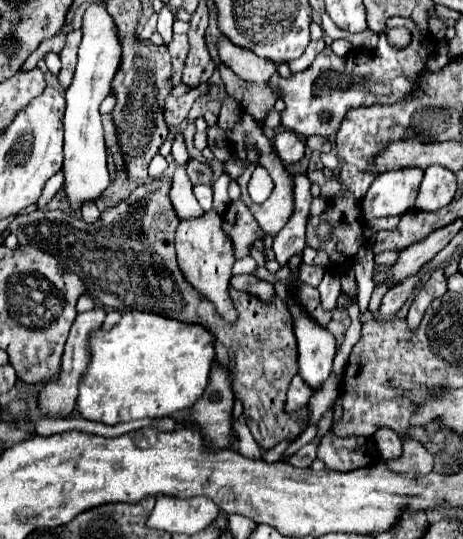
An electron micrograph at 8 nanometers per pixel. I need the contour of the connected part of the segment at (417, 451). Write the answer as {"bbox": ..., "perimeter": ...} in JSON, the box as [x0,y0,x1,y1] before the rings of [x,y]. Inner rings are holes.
{"bbox":[381,440,435,474],"perimeter":[[[405,440],[403,442],[403,454],[397,460],[381,459],[388,468],[393,468],[395,472],[417,472],[417,474],[427,474],[433,470],[435,462],[433,456],[415,440]]]}

